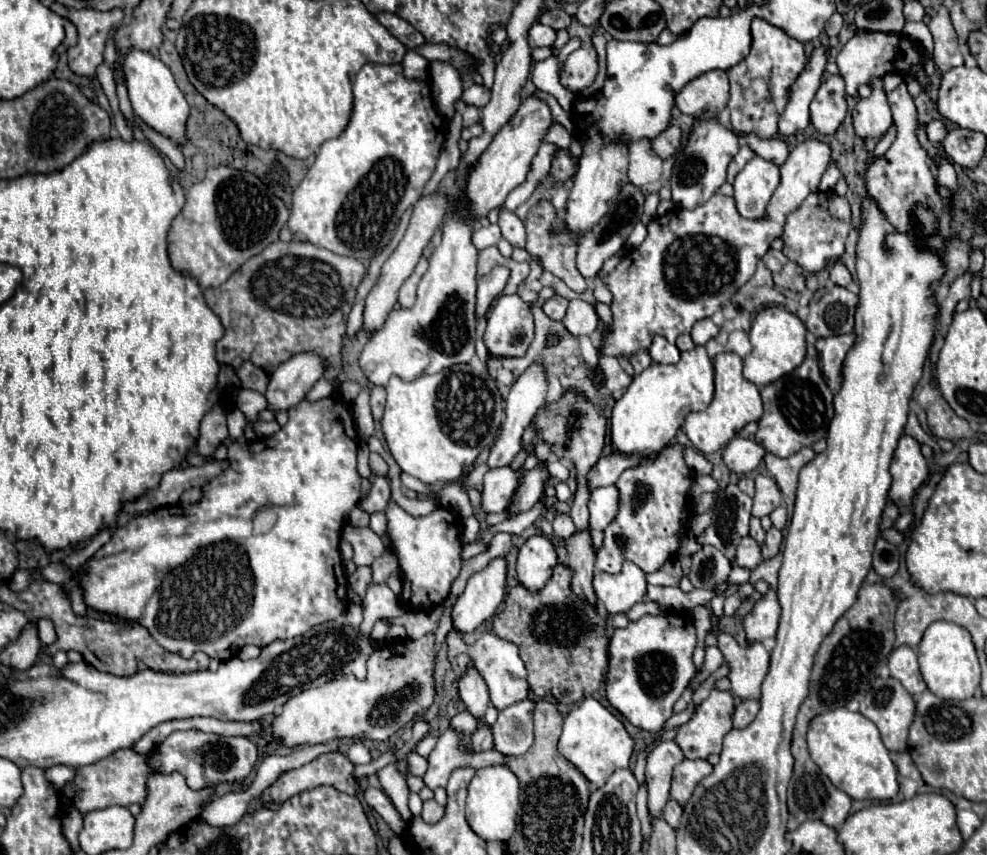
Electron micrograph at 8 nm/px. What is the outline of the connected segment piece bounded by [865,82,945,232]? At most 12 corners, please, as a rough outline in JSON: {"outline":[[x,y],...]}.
{"outline":[[907,84],[887,94],[891,148],[865,174],[899,232],[915,230],[915,204],[945,214],[931,160],[915,128]]}

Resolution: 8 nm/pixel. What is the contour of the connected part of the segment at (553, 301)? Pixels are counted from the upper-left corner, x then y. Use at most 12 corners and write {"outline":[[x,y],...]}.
{"outline":[[553,296],[543,304],[543,312],[561,320],[567,310],[563,296]]}

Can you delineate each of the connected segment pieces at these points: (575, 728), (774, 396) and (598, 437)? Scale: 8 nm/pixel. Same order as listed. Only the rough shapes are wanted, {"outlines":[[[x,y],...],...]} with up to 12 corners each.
{"outlines":[[[589,696],[557,748],[593,786],[629,768],[633,740]],[[807,334],[799,368],[761,388],[755,442],[787,458],[827,436],[833,392]],[[569,388],[537,410],[535,438],[577,470],[569,516],[589,526],[587,474],[607,420]]]}

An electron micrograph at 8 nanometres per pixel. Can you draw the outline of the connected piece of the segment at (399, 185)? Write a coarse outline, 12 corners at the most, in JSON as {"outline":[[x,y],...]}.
{"outline":[[365,64],[289,230],[373,258],[437,166],[429,82]]}

